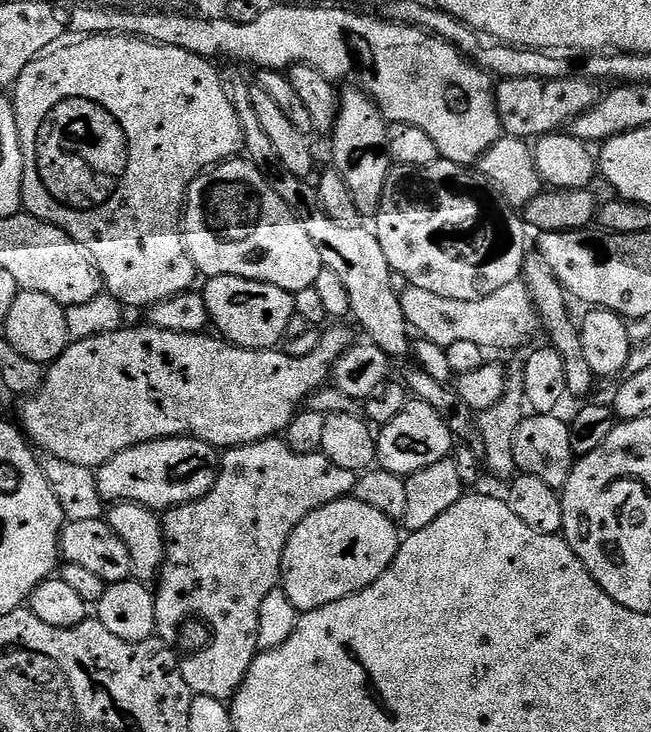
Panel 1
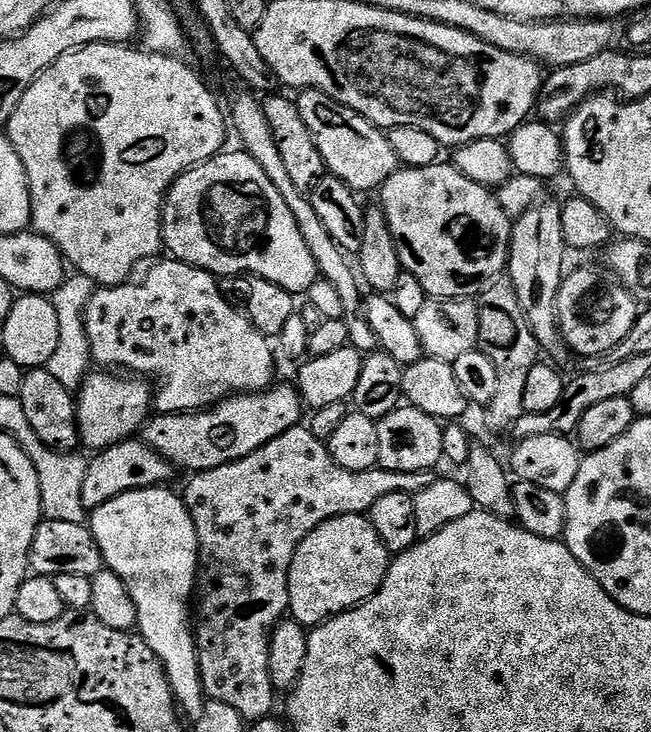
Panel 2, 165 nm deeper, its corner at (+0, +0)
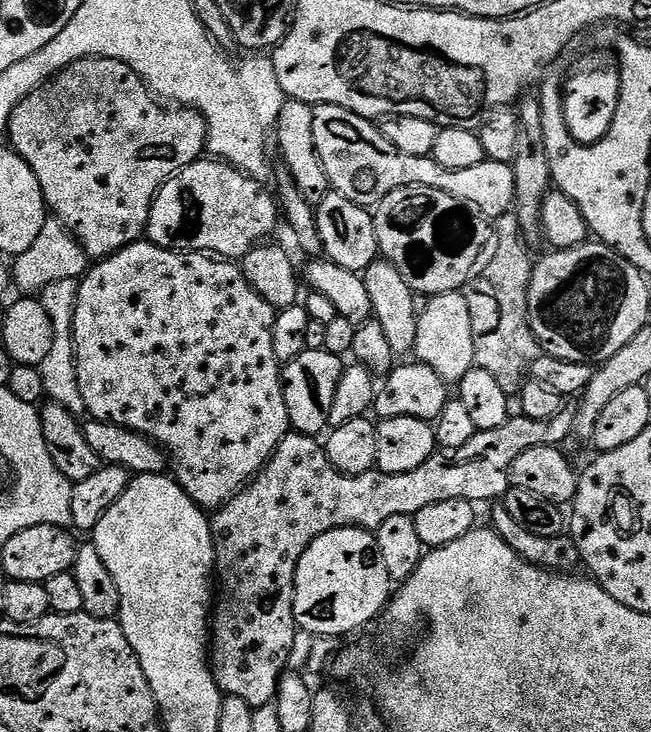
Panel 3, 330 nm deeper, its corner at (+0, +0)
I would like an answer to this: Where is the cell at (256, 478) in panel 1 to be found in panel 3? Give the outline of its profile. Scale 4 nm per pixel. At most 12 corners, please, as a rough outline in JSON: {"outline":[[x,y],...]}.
{"outline":[[576,409],[516,414],[410,474],[347,476],[285,436],[210,520],[210,663],[224,696],[275,701],[296,567],[335,528],[503,497]]}

